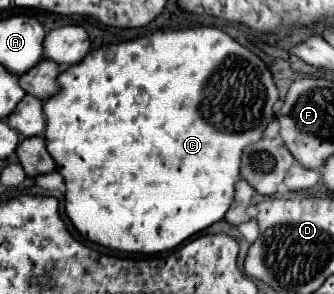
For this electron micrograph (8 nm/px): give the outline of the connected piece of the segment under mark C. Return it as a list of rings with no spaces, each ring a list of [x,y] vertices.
[[[215,27],[157,31],[147,37],[139,37],[133,41],[107,45],[107,47],[99,47],[91,51],[79,65],[73,65],[59,75],[59,93],[55,93],[55,97],[49,97],[43,103],[43,113],[47,121],[47,127],[45,127],[47,151],[55,159],[57,171],[63,175],[63,181],[67,187],[65,191],[67,217],[71,219],[75,229],[81,233],[81,237],[113,251],[151,255],[151,253],[163,253],[163,251],[179,247],[185,239],[221,221],[223,215],[227,213],[233,199],[235,181],[239,179],[241,153],[247,145],[259,141],[263,135],[263,129],[275,119],[273,105],[277,103],[277,99],[279,99],[279,93],[267,65],[257,55],[253,55],[247,47],[239,45],[235,39],[231,39],[227,33]]]

